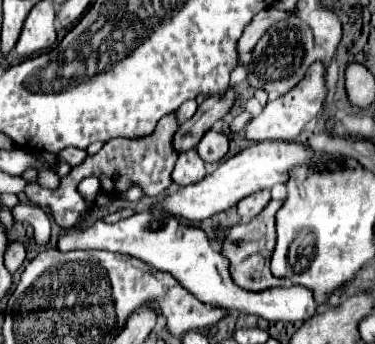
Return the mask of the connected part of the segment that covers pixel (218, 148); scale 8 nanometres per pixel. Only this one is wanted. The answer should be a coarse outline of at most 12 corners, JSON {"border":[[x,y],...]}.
{"border":[[209,129],[197,145],[205,163],[229,151],[229,137]]}

